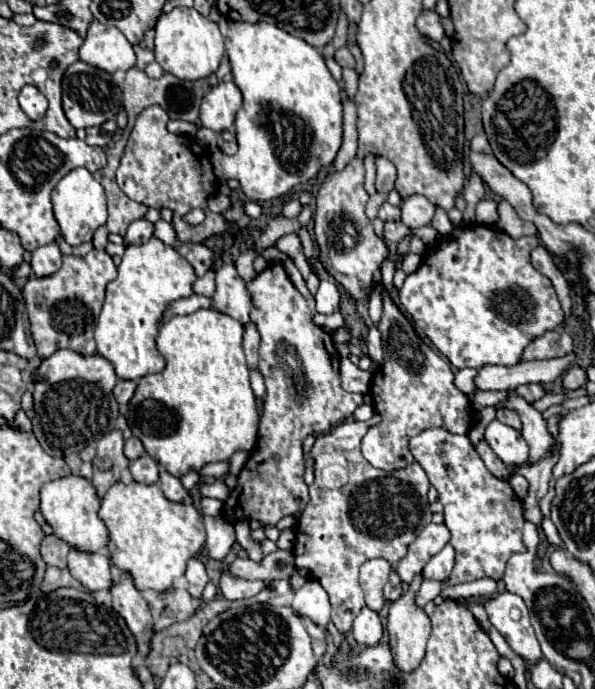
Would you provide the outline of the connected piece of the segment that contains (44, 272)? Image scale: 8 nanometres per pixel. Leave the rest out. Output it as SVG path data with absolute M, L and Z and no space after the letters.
M56 243L38 247L36 251L32 251L32 271L36 277L48 277L54 275L60 267L62 267L62 253L58 249Z

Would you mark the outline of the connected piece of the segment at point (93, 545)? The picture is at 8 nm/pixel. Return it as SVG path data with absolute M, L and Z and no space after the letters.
M66 475L48 481L40 491L40 499L46 523L54 529L54 535L64 539L68 545L86 553L98 553L108 543L108 529L104 521L98 517L100 497L96 495L96 489L88 479L80 475Z

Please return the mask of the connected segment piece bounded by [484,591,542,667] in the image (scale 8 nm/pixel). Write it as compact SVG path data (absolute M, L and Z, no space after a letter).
M510 591L498 593L484 601L484 609L490 623L502 633L514 653L518 653L528 667L536 665L542 659L542 651L530 625L526 603L524 599L520 599L520 595Z

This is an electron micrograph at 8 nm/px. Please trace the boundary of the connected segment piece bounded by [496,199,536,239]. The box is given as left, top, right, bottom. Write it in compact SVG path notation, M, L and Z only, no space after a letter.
M504 199L498 201L498 223L496 225L500 227L500 231L512 235L514 239L524 237L524 235L536 235L536 227L528 221L522 221L512 209L512 205Z

